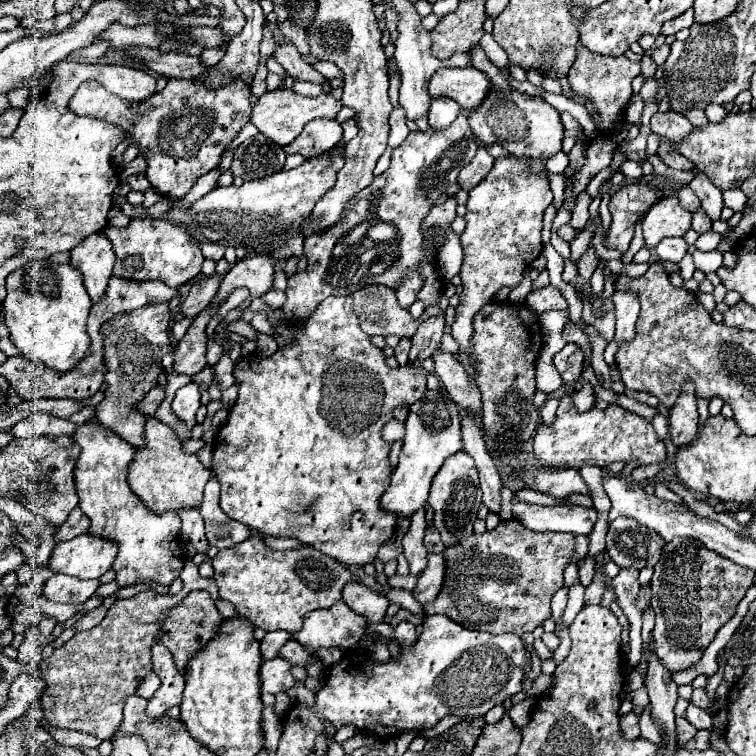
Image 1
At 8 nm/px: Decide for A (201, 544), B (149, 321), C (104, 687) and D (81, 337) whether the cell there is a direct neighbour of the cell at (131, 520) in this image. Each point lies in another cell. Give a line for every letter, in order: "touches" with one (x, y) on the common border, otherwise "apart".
A: touches (180, 521)
B: touches (116, 433)
C: touches (181, 568)
D: apart

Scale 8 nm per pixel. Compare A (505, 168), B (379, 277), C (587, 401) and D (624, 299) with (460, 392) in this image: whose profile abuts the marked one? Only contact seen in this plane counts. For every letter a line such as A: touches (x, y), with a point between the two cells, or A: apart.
A: touches (463, 369)
B: apart
C: apart
D: apart

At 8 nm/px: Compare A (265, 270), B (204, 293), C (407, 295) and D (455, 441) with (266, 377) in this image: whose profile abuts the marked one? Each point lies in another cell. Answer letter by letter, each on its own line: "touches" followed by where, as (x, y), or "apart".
A: apart
B: apart
C: apart
D: touches (383, 494)

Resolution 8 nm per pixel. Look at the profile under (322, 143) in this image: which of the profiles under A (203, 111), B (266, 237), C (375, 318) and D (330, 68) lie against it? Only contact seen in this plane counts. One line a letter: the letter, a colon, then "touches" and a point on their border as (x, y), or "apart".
A: apart
B: touches (324, 151)
C: apart
D: apart

